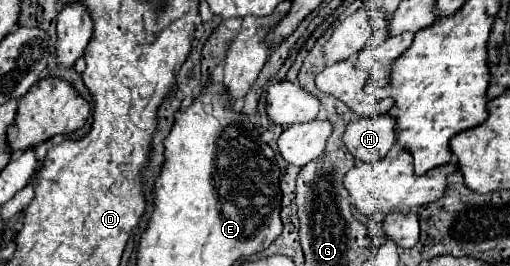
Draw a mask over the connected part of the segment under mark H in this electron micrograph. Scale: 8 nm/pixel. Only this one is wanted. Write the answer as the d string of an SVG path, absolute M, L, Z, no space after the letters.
M382 115L376 119L358 119L348 125L342 141L354 159L362 163L378 163L396 143L394 117Z

